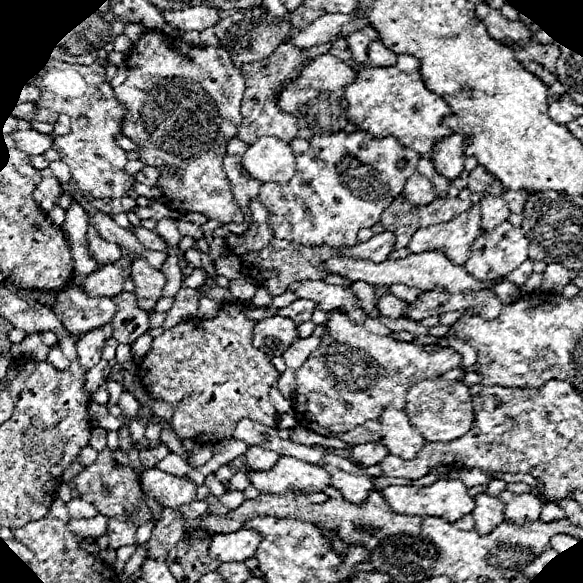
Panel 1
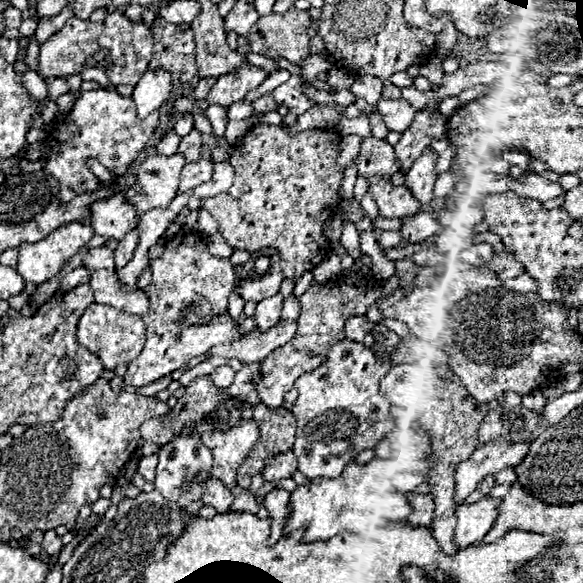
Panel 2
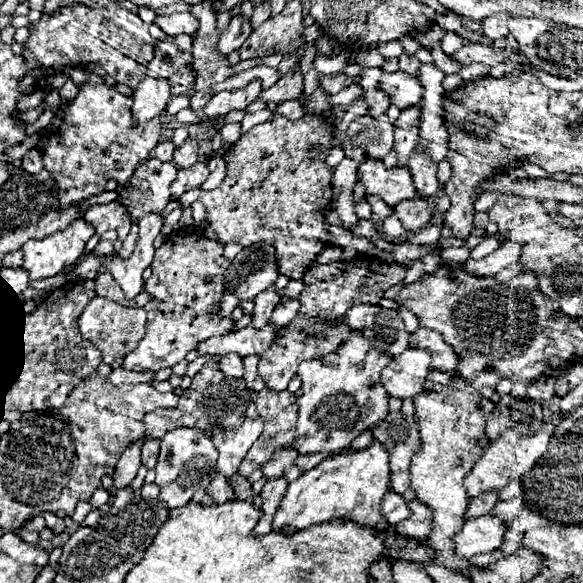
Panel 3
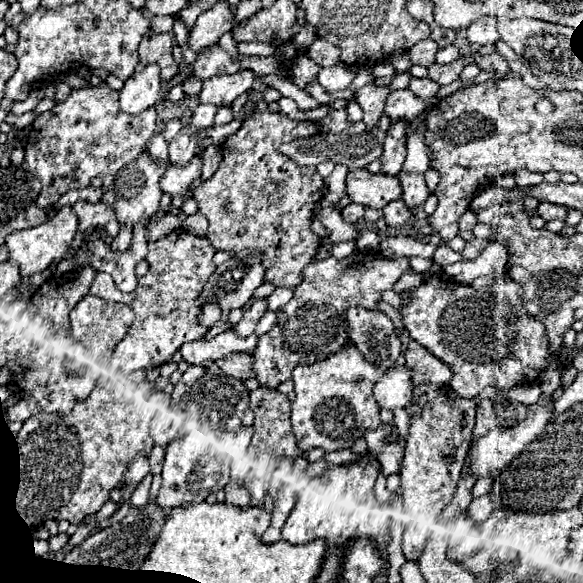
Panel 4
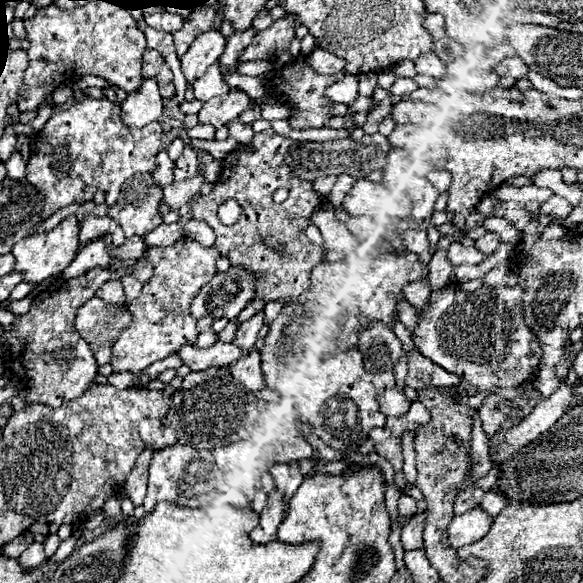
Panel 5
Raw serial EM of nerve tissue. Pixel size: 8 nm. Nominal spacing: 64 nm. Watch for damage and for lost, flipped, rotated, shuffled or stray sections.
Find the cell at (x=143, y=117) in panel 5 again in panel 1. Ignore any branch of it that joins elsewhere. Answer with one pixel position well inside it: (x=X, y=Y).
(x=238, y=546)

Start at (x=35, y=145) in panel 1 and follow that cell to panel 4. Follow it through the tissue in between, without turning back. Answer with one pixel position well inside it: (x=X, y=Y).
(x=550, y=212)

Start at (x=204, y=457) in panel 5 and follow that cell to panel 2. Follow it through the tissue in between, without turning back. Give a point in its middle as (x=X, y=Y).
(x=183, y=465)

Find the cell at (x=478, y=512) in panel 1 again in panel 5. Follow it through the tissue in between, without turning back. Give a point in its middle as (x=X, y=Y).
(x=1, y=287)

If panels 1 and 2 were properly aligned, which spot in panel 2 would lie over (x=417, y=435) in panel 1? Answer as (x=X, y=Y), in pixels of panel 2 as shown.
(x=107, y=298)

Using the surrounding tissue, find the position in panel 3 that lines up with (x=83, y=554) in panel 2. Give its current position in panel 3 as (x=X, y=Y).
(x=85, y=541)

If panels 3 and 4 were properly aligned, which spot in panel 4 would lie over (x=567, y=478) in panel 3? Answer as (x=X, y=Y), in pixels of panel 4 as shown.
(x=546, y=471)

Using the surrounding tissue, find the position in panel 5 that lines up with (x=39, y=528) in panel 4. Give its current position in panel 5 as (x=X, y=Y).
(x=32, y=533)

